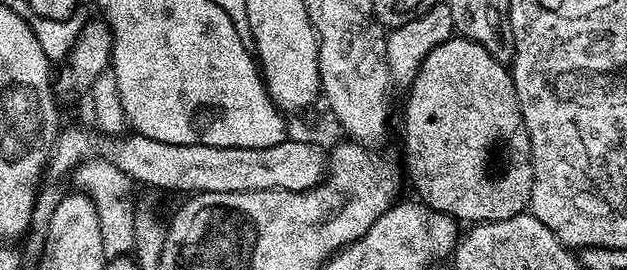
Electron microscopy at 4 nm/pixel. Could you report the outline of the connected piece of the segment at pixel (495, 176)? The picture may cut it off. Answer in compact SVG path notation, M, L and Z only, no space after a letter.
M451 37L424 57L405 95L402 147L406 150L406 171L421 202L453 219L467 219L470 225L495 223L523 214L529 208L534 163L530 160L530 138L520 113L514 77L507 64L492 57L492 53L476 41Z

